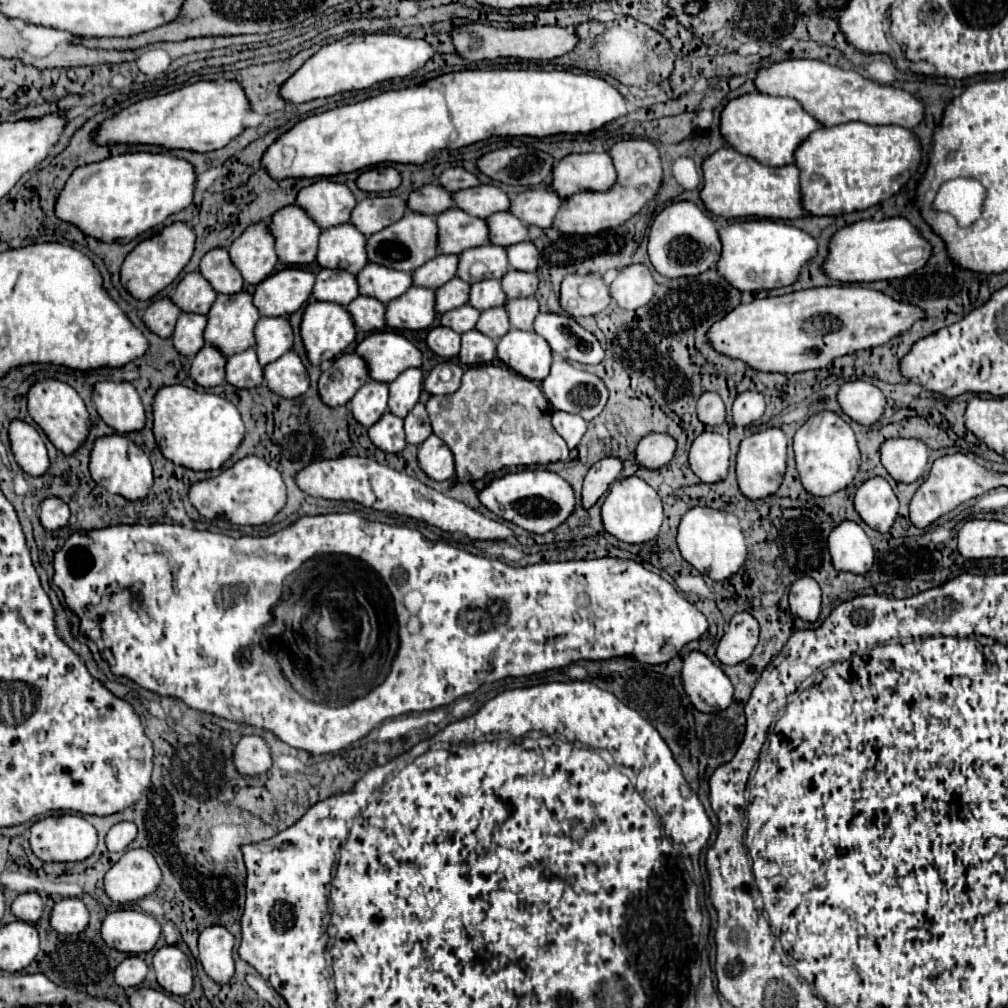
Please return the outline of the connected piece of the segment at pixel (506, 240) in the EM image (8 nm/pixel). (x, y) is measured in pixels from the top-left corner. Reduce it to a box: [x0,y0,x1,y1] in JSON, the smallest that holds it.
[484,213,528,247]

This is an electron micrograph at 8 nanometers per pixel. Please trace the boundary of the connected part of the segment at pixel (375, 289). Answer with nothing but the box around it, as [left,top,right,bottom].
[356,263,412,303]

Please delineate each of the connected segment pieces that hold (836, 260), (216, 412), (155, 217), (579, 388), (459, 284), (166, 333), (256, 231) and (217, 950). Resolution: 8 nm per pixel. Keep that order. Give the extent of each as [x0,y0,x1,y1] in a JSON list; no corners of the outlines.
[[822,217,930,283],[154,385,244,471],[56,153,194,243],[542,359,608,421],[436,277,470,313],[142,297,180,339],[228,223,278,285],[198,925,234,983]]

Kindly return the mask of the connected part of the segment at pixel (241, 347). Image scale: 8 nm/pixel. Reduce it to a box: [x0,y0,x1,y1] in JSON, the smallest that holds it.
[204,291,260,357]

